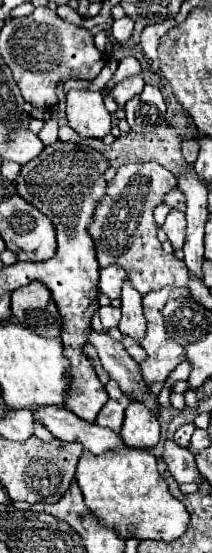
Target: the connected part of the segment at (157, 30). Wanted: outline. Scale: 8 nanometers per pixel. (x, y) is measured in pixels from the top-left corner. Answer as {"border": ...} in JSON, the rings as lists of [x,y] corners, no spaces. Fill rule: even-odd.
{"border":[[[165,21],[165,23],[157,23],[157,25],[147,25],[141,33],[141,49],[149,59],[157,57],[157,45],[159,39],[171,29],[175,27],[175,21]]]}

